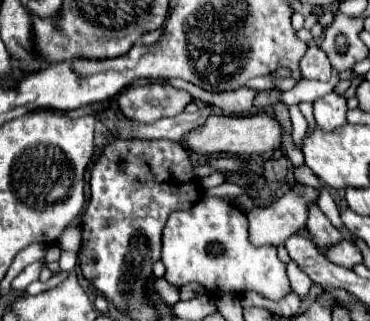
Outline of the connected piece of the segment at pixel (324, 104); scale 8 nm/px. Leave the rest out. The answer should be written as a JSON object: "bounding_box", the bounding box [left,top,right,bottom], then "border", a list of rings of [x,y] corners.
{"bounding_box":[313,93,347,133],"border":[[[329,93],[313,103],[315,107],[315,121],[321,131],[331,133],[337,127],[347,125],[347,99],[335,93]]]}

